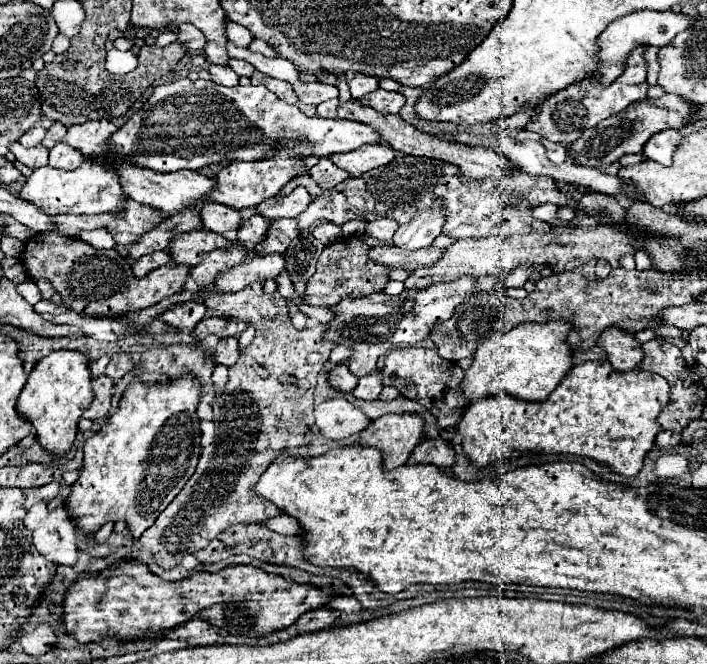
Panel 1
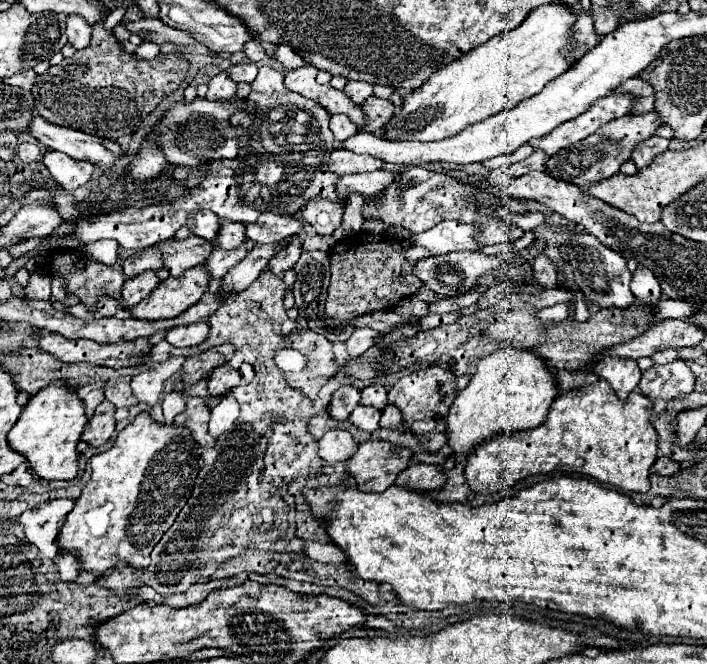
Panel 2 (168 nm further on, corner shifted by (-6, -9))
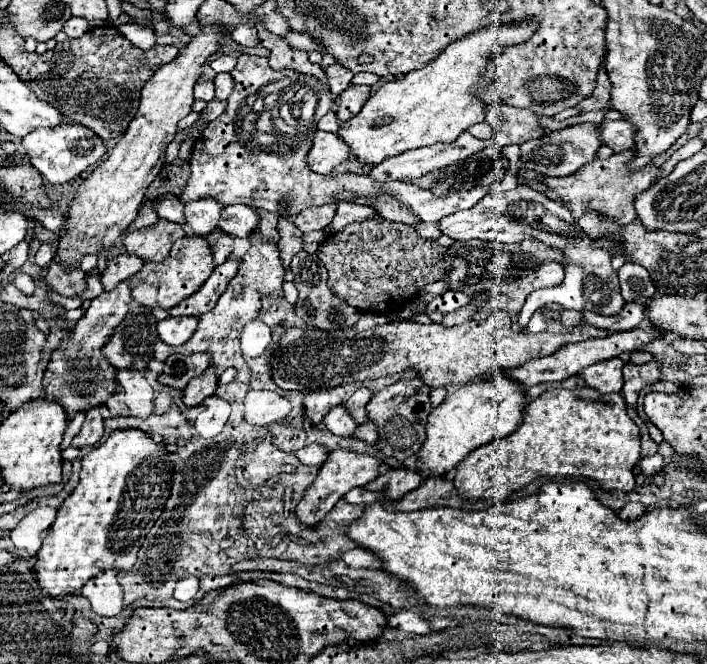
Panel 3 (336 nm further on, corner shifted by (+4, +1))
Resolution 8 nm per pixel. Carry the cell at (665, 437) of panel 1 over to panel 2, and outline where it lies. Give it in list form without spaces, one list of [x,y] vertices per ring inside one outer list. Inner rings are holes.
[[[666,456],[658,458],[654,466],[656,466],[656,472],[662,476],[674,476],[680,472],[680,462],[674,462],[672,458],[666,458]]]

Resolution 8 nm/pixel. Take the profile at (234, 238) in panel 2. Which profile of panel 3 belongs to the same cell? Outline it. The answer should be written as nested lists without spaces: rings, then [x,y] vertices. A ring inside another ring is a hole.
[[[204,198],[202,202],[186,202],[186,226],[196,236],[206,236],[218,228],[222,204],[214,198]]]

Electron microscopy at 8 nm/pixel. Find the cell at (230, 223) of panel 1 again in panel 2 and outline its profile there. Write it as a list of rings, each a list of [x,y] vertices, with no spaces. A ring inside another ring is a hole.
[[[198,212],[192,218],[188,218],[188,228],[194,236],[214,242],[220,232],[220,218],[214,212]]]

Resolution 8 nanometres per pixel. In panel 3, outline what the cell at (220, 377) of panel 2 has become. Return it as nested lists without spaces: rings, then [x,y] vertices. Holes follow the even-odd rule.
[[[206,368],[204,374],[192,378],[184,390],[184,396],[182,396],[182,402],[192,408],[192,406],[198,406],[202,404],[208,396],[214,394],[214,390],[218,388],[218,376],[214,374],[214,368]]]

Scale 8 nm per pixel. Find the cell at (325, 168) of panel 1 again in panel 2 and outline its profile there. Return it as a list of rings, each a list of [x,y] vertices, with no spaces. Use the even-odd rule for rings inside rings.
[[[390,170],[346,174],[346,176],[338,178],[336,192],[340,192],[340,196],[344,196],[344,198],[350,192],[360,192],[362,196],[374,196],[374,194],[380,194],[380,190],[384,190],[394,180],[394,176],[396,176],[396,172],[390,172]]]

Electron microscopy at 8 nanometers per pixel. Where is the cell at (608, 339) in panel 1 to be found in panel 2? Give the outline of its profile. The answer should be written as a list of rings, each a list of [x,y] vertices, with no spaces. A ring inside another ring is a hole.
[[[604,356],[600,362],[594,364],[592,368],[600,378],[608,380],[614,392],[624,400],[632,390],[638,388],[640,382],[640,368],[638,362],[632,358],[614,358],[614,356]]]

